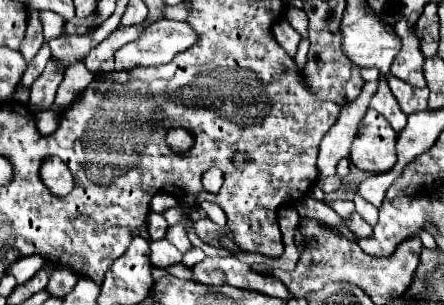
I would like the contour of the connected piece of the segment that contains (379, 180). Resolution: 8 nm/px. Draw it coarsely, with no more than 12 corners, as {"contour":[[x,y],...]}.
{"contour":[[400,170],[374,174],[358,186],[358,192],[380,208],[386,188]]}

